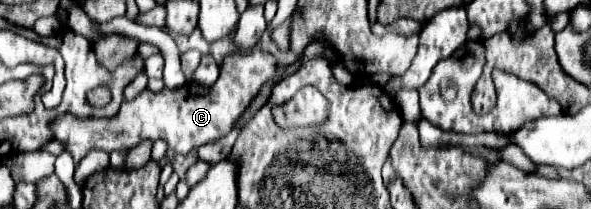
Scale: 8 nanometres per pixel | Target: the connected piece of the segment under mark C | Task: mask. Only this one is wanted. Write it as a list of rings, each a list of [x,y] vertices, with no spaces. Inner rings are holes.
[[[253,49],[247,55],[233,53],[225,59],[221,67],[221,75],[217,83],[211,87],[199,83],[187,83],[179,89],[163,89],[159,93],[145,89],[133,101],[123,101],[119,113],[111,119],[77,117],[71,113],[63,113],[51,121],[51,133],[53,139],[63,143],[65,151],[71,153],[75,165],[79,165],[79,161],[93,149],[103,149],[103,151],[115,151],[125,147],[131,149],[141,139],[153,139],[153,141],[165,139],[175,153],[185,155],[199,145],[213,143],[225,137],[265,81],[273,77],[283,79],[295,73],[297,69],[299,69],[297,63],[277,69],[273,55],[263,53],[259,49]]]

